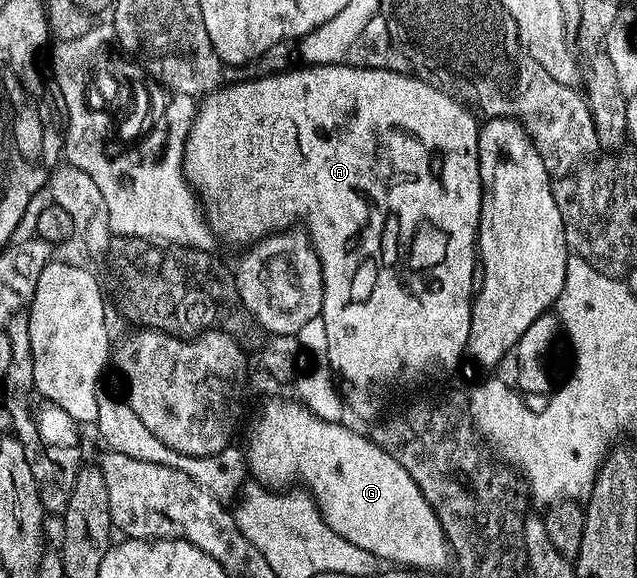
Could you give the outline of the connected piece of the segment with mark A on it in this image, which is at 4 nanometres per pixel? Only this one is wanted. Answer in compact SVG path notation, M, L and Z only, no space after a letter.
M345 64L303 65L301 69L299 74L287 72L273 74L265 80L234 82L222 88L226 90L212 91L210 98L203 102L201 99L186 137L186 147L182 149L182 171L200 199L208 225L223 243L231 242L234 246L246 248L261 238L267 238L269 234L289 230L295 224L304 227L322 265L324 296L320 317L324 320L324 329L328 331L325 361L330 363L331 371L339 379L342 377L346 381L344 402L349 413L351 410L362 418L377 419L383 413L381 410L386 397L397 386L418 390L421 386L444 381L461 364L462 354L464 358L470 345L470 308L476 293L478 221L482 207L482 181L478 163L480 122L455 98L443 96L427 82L412 80L409 73L379 72Z

